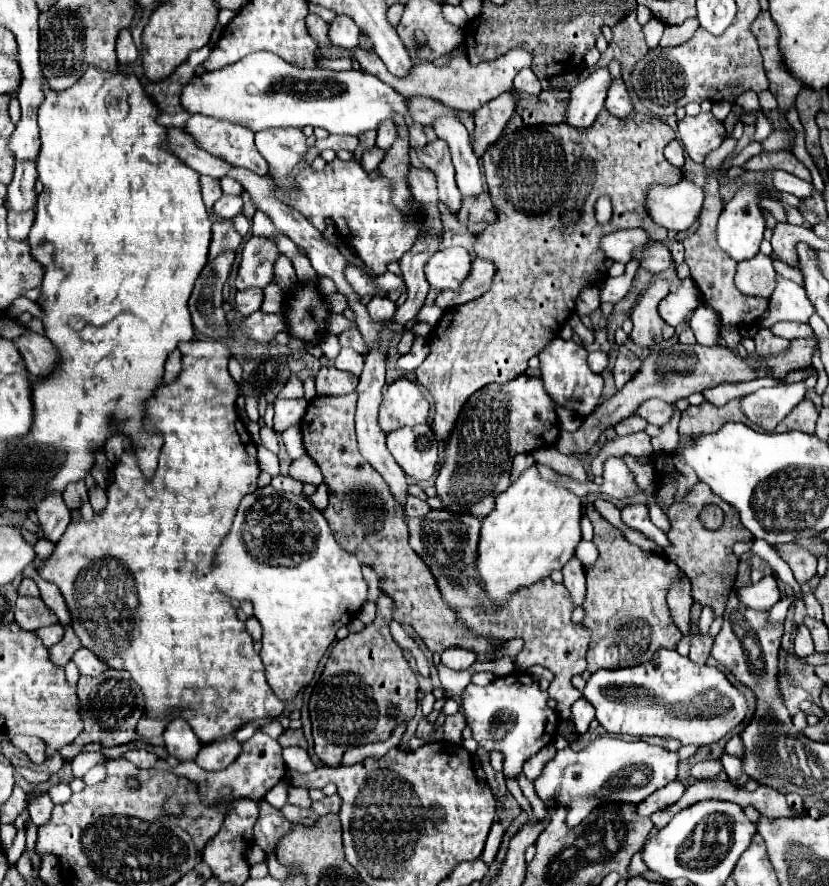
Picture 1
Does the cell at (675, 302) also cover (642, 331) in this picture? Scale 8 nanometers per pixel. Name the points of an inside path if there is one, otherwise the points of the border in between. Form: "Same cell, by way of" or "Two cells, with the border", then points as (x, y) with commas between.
Two cells, with the border (670, 293), (659, 302), (658, 309), (661, 318), (669, 326), (675, 327)

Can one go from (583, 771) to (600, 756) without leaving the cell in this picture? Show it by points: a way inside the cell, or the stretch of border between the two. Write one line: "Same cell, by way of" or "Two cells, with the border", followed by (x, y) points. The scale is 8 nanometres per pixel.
Same cell, by way of (592, 766)

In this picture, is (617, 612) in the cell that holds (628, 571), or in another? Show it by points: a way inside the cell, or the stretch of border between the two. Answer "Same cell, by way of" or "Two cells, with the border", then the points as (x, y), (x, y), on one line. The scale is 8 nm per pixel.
Same cell, by way of (624, 611)

